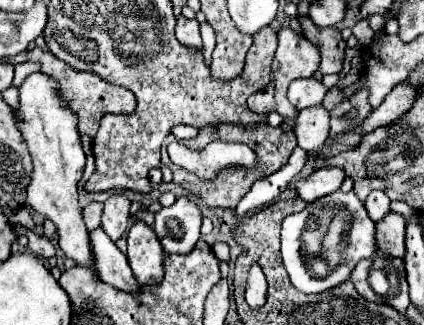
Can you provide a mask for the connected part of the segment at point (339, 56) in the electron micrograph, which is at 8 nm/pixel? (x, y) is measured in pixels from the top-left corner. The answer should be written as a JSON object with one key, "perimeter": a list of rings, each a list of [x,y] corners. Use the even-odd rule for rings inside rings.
{"perimeter":[[[307,16],[301,18],[303,24],[303,34],[307,40],[311,40],[319,52],[321,52],[321,74],[337,74],[343,66],[343,56],[345,56],[345,42],[341,38],[341,32],[335,28],[319,28],[315,26]]]}

